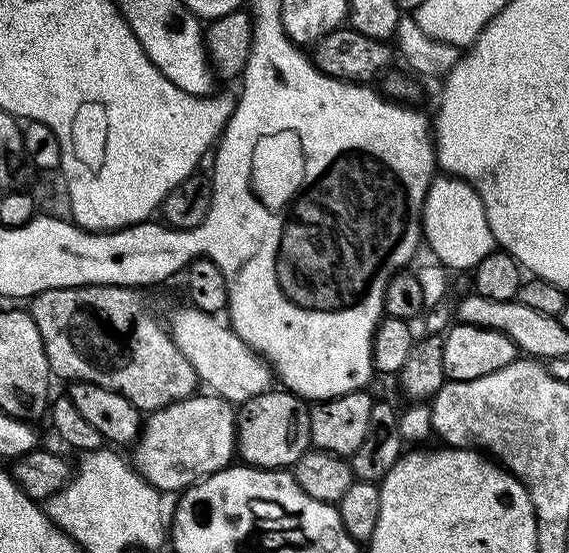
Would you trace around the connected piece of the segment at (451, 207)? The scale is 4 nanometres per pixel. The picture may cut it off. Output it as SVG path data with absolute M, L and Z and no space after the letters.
M458 180L453 193L437 193L430 191L421 208L421 231L424 244L434 253L436 260L446 270L465 269L471 271L487 255L495 252L497 240L491 231L491 223L487 223L487 211L483 207L483 199L474 191L467 181Z

